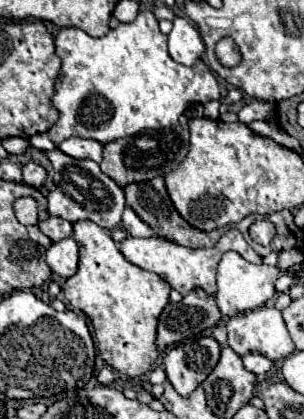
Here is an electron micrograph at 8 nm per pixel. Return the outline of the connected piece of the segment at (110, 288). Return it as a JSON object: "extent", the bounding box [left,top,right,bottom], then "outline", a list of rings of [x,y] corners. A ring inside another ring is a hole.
{"extent":[65,221,169,377],"outline":[[[93,221],[73,223],[73,239],[79,245],[79,271],[65,283],[65,299],[71,307],[83,311],[91,319],[99,355],[107,365],[127,377],[145,375],[159,355],[155,333],[157,319],[169,303],[169,283],[157,273],[129,263],[117,249],[111,235]]]}

